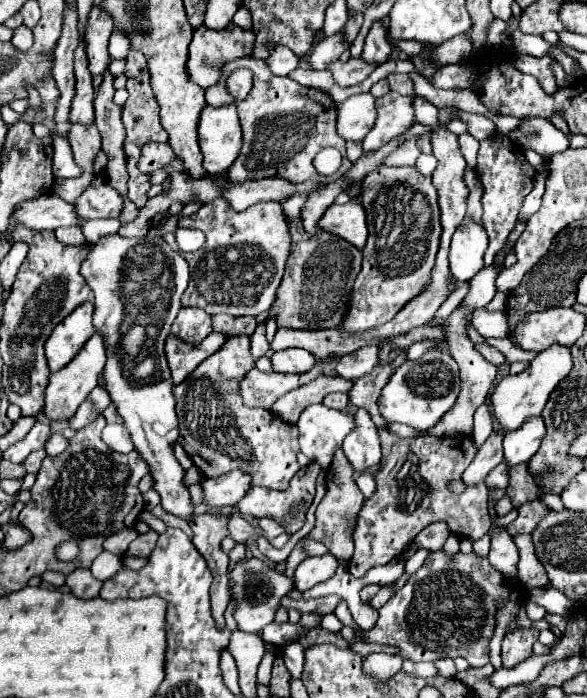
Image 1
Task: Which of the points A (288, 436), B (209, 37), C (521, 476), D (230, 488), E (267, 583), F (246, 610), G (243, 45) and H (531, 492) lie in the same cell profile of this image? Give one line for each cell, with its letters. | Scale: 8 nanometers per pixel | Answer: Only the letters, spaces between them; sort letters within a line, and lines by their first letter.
A
B G
C H
D
E F

